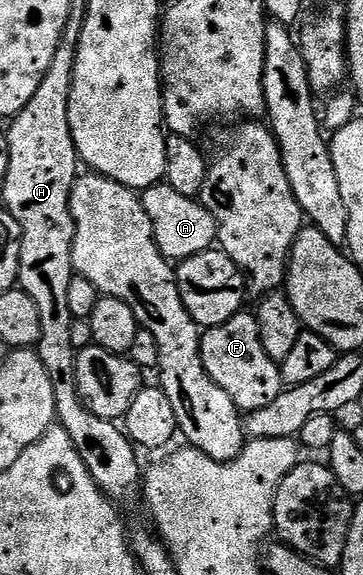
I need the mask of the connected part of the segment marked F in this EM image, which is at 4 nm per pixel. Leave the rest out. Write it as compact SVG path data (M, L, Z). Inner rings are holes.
M240 312L225 320L225 324L206 327L199 343L205 372L209 372L215 383L229 392L229 400L233 400L240 411L265 408L283 393L285 387L279 375L279 363L271 359L269 352L265 352L265 344L261 344L261 332L254 313Z

